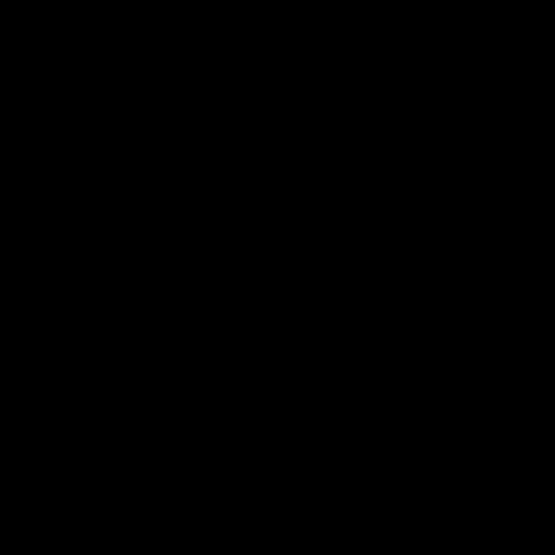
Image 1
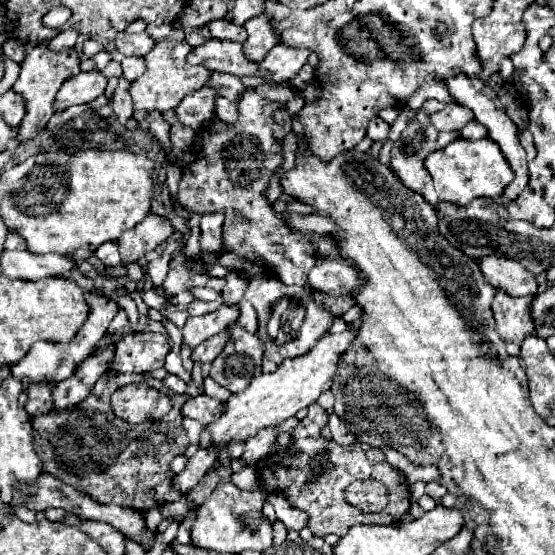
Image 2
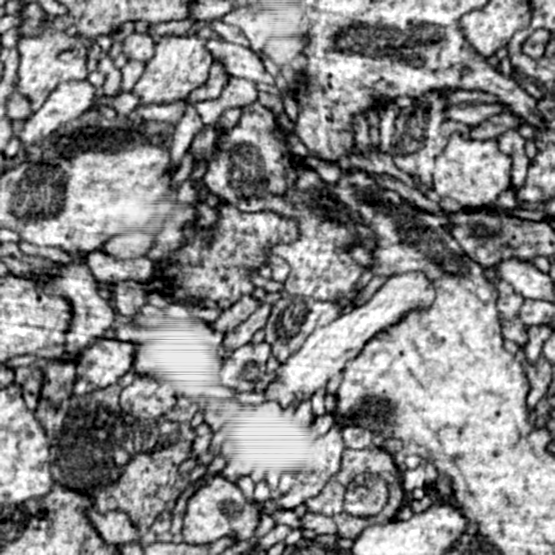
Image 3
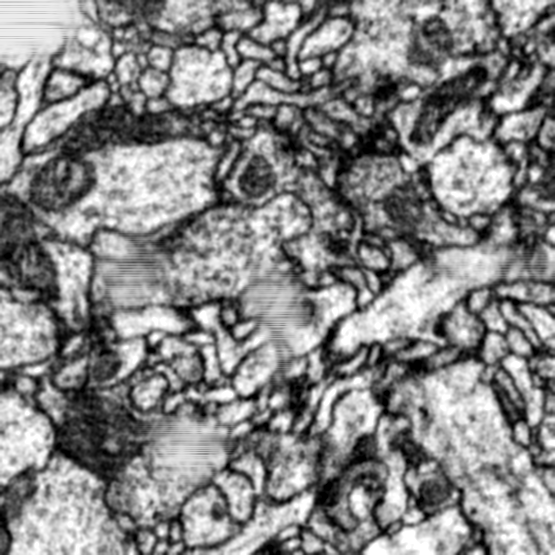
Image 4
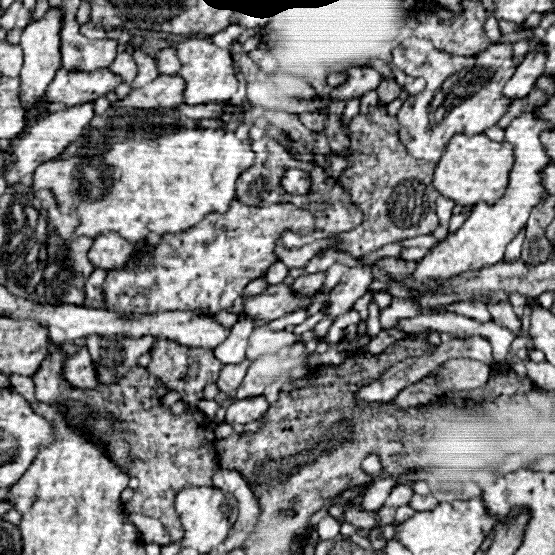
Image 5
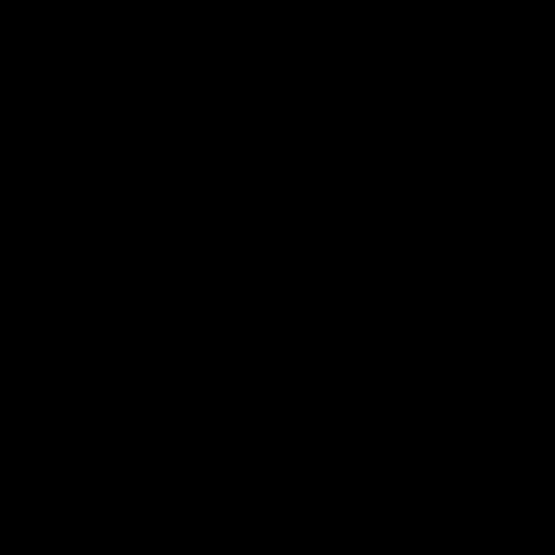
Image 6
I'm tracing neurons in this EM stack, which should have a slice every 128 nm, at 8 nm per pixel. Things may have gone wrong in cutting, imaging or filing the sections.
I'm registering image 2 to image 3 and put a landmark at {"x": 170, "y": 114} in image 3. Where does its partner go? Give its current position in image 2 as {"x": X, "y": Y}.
{"x": 175, "y": 114}

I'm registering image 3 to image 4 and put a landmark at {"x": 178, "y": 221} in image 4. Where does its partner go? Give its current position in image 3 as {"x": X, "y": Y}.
{"x": 170, "y": 223}

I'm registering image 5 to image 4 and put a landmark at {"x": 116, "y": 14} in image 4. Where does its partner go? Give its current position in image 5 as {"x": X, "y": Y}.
{"x": 109, "y": 19}

